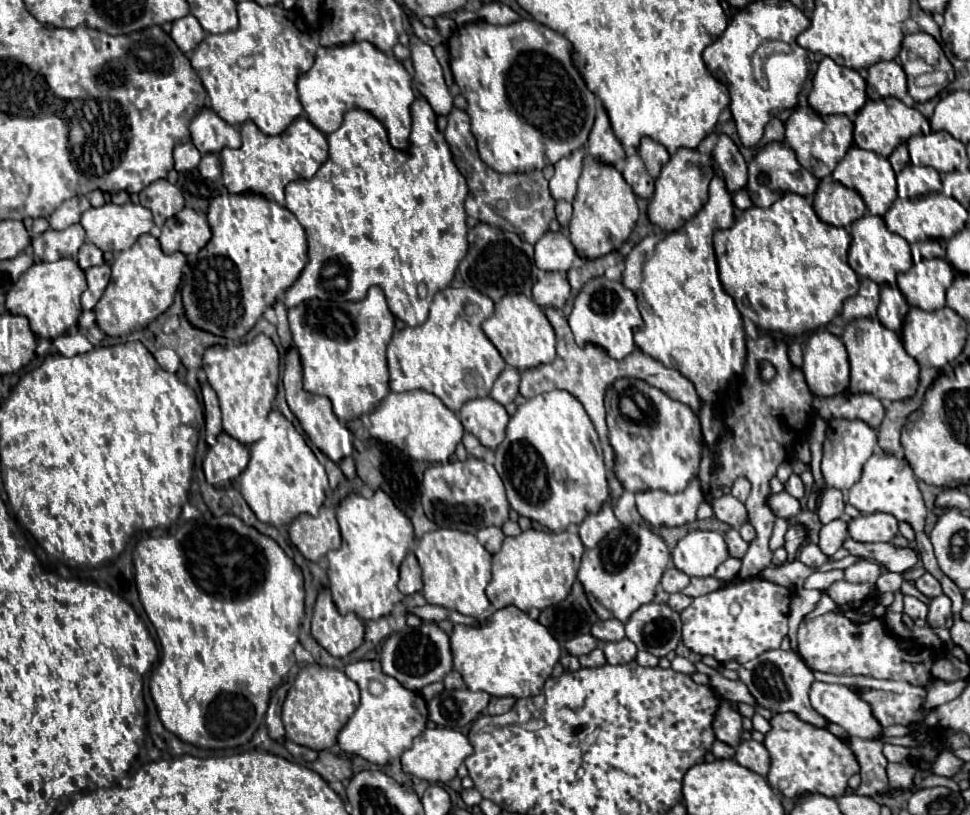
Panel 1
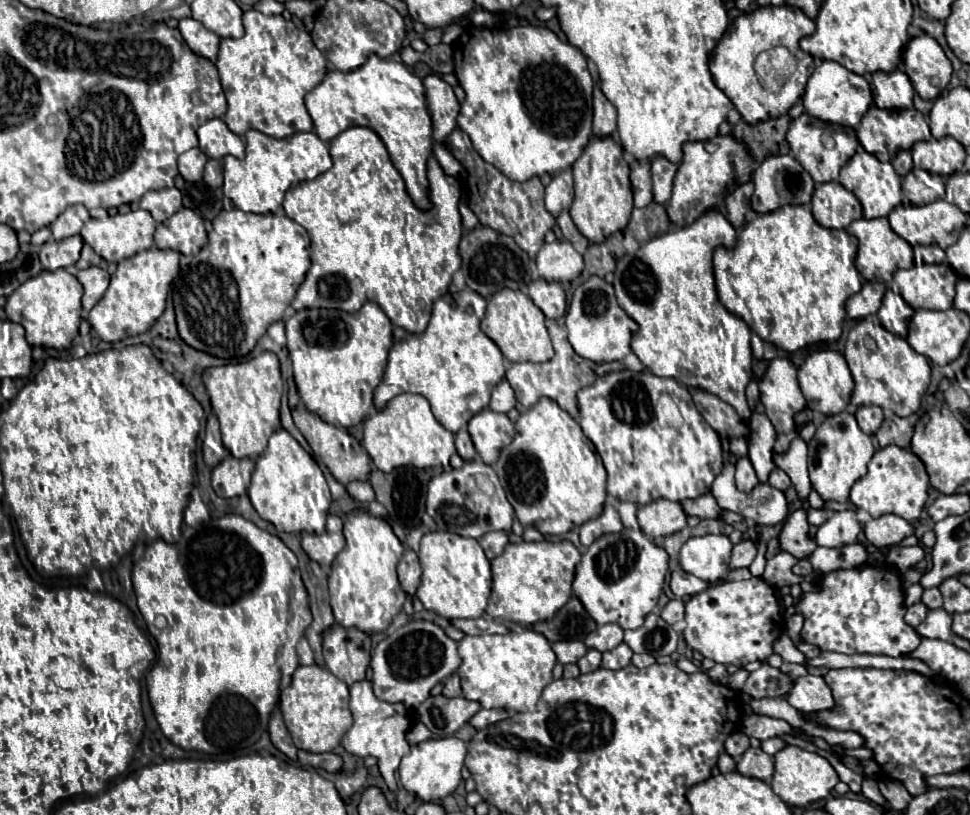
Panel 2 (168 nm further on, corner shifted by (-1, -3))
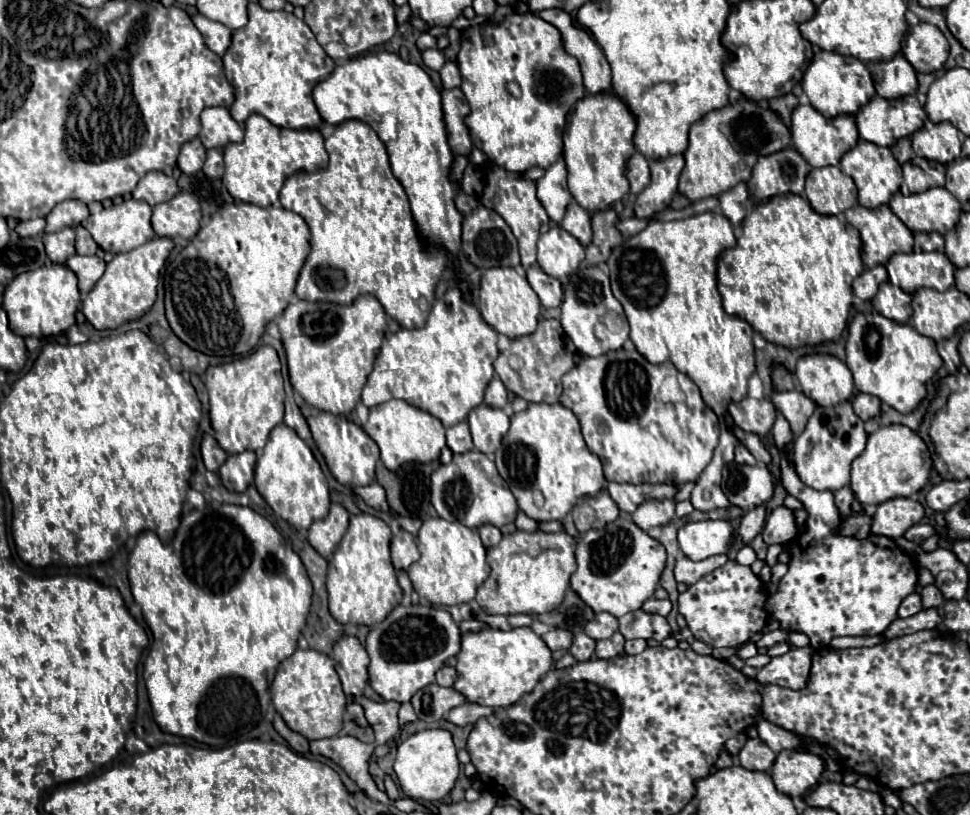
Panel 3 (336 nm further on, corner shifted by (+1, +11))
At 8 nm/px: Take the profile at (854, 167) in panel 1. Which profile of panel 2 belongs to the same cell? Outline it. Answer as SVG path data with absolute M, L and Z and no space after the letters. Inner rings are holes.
M857 151L851 161L843 167L841 185L851 191L863 205L863 215L865 219L877 219L877 217L887 217L903 199L901 193L901 177L895 173L891 163L881 163L873 155L867 155L867 151Z

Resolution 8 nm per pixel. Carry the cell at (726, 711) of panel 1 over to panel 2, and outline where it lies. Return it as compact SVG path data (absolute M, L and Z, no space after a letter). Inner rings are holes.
M733 733L727 741L725 741L725 751L737 761L743 751L749 749L749 737L745 733Z

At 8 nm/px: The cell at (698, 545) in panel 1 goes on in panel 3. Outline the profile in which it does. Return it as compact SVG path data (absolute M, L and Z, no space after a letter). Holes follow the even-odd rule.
M697 521L679 529L679 547L691 561L727 553L731 547L733 527L729 521Z

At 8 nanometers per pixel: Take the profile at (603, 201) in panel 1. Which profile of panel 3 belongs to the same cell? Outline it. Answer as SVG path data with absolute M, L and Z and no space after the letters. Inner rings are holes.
M613 93L605 95L587 95L585 101L579 101L569 117L569 125L567 131L563 133L563 157L567 163L567 171L569 171L569 191L573 195L573 199L587 209L589 213L597 213L597 211L605 211L609 209L615 201L619 201L623 195L629 193L629 181L627 181L627 159L635 153L633 147L633 133L635 133L635 117L629 113L627 105L615 97Z

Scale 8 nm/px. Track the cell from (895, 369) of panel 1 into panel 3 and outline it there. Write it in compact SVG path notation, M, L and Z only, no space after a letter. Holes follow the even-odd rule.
M857 313L853 321L849 323L849 337L845 343L847 351L847 367L853 373L855 389L861 393L869 393L879 397L883 403L889 403L899 413L911 413L919 401L925 397L925 383L935 375L935 371L941 367L941 357L935 349L935 343L929 341L929 337L921 337L911 325L901 325L895 321L889 321L887 317L881 317L879 313Z

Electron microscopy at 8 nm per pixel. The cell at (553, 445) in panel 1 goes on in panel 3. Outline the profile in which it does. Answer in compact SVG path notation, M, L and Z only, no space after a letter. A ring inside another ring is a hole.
M531 403L525 411L515 413L511 417L511 429L503 437L503 445L495 451L495 463L497 463L497 471L499 471L501 479L507 483L507 487L515 495L519 509L535 521L565 519L565 515L569 515L569 511L573 509L577 499L597 497L597 493L605 485L601 459L593 451L589 451L575 413L567 407L563 407L561 403L553 403L553 405Z

